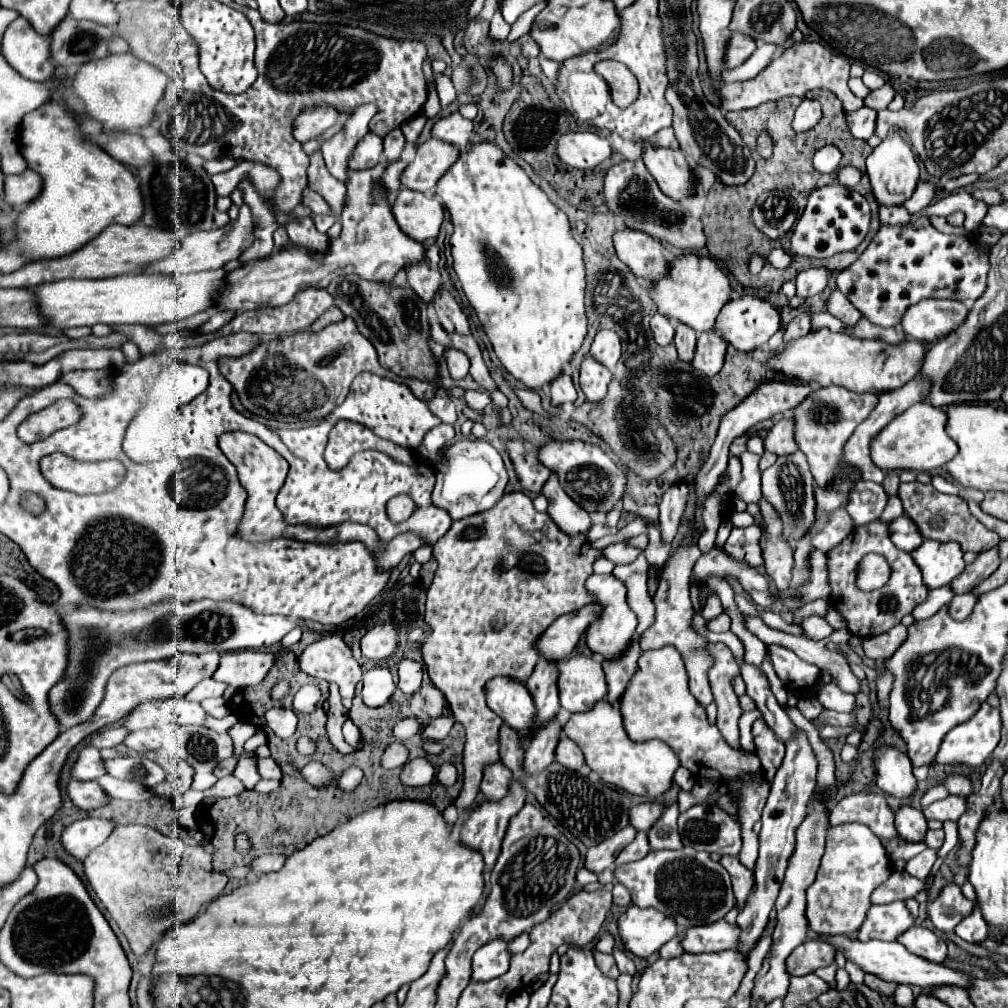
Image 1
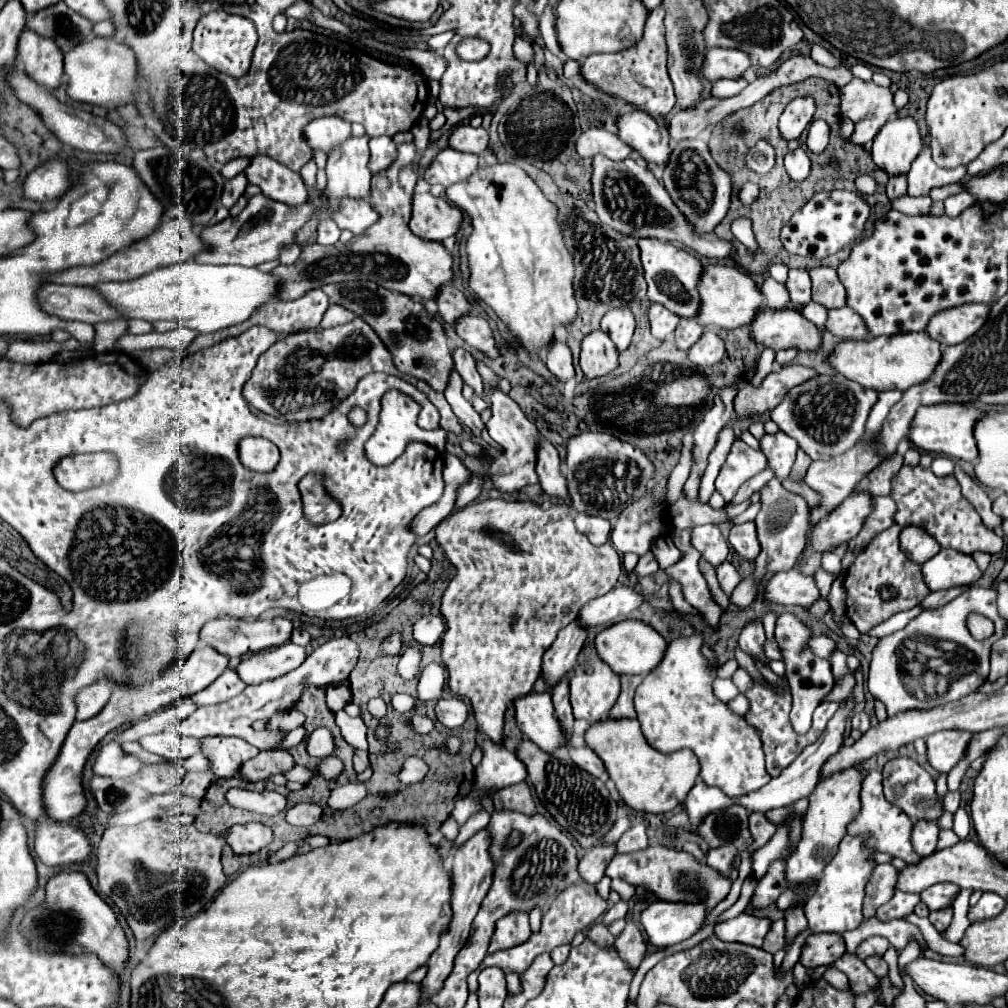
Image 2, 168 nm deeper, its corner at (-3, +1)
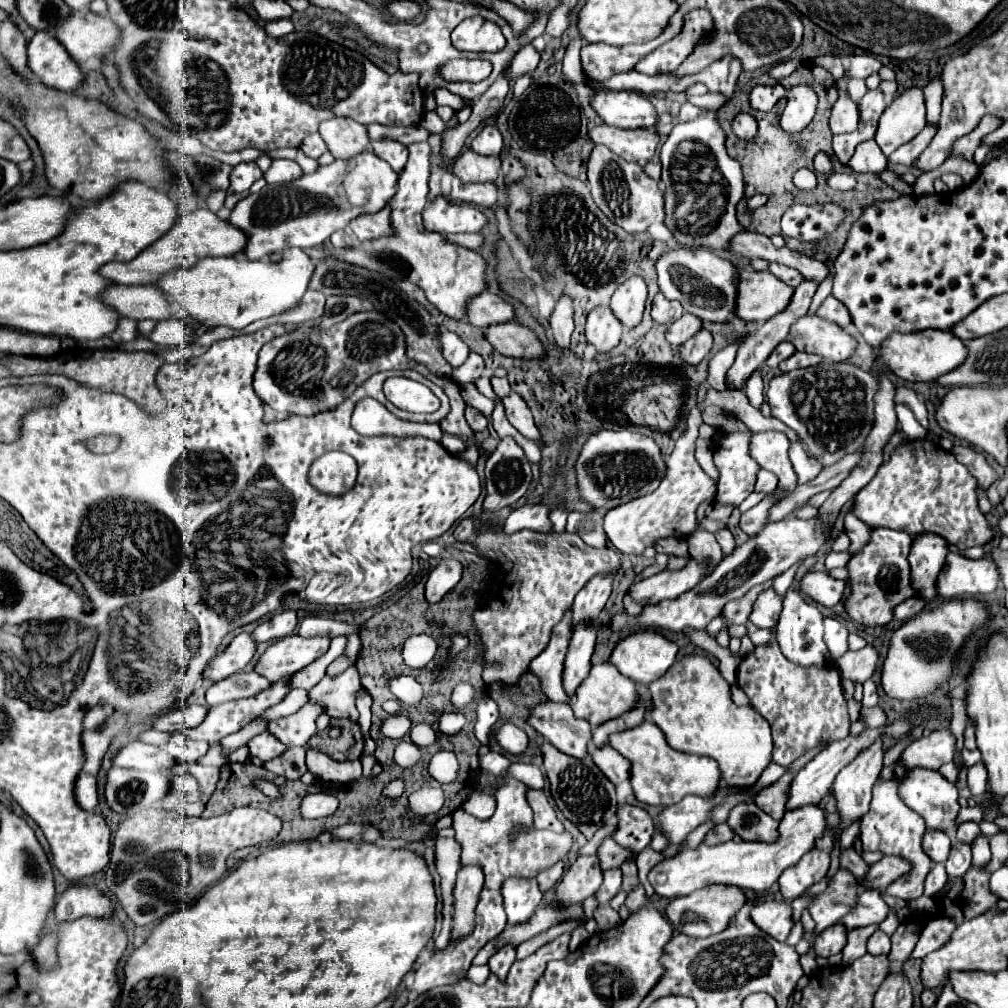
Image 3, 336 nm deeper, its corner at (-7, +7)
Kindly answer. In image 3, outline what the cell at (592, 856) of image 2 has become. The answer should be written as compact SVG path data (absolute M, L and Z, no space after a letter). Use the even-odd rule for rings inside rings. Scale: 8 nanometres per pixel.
M579 856L561 878L555 890L555 898L563 906L583 902L585 898L597 892L601 882L603 880L601 880L601 868L597 864L597 856Z

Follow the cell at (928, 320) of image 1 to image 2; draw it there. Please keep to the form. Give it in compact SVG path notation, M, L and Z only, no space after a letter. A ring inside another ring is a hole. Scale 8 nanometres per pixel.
M965 304L953 310L945 310L933 316L927 334L943 346L961 344L987 322L989 310L991 306L987 304Z

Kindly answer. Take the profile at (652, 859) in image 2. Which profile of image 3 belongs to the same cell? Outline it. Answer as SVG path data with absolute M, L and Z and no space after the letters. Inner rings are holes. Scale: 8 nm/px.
M613 838L603 840L597 856L599 856L599 862L601 862L601 870L619 868L619 866L623 866L625 860L635 860L637 858L637 856L633 856L633 852L629 852L629 848L621 848Z

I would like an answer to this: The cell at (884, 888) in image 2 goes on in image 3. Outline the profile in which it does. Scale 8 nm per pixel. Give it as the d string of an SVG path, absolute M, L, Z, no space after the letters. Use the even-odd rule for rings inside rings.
M849 848L849 850L845 850L843 854L841 854L841 866L843 868L847 868L847 870L851 870L857 878L861 878L861 880L865 880L867 878L867 874L869 874L869 864L861 858L861 854L857 852L857 850L853 850L853 848Z

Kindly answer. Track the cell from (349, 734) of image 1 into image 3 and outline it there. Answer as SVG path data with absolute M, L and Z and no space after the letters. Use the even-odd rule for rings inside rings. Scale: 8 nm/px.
M349 666L341 676L325 676L313 690L309 690L307 704L321 706L331 718L347 718L351 722L359 720L355 708L355 696L361 690L359 674L355 666Z

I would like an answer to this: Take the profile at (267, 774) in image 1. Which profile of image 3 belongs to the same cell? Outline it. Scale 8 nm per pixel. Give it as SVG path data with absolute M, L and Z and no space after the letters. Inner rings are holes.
M309 750L307 752L307 770L321 782L347 784L347 782L357 780L361 776L361 760L335 762L327 754L321 754L317 750Z

